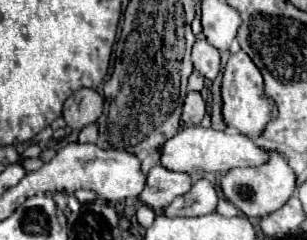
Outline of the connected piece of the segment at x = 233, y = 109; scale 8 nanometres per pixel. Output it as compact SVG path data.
M238 51L238 53L230 55L230 59L226 63L226 69L224 69L224 75L222 75L222 87L220 87L222 105L224 105L222 107L222 117L224 117L226 127L234 127L248 137L260 137L262 135L266 123L276 117L274 103L264 93L262 87L264 87L262 73L252 63L252 59L244 51Z

